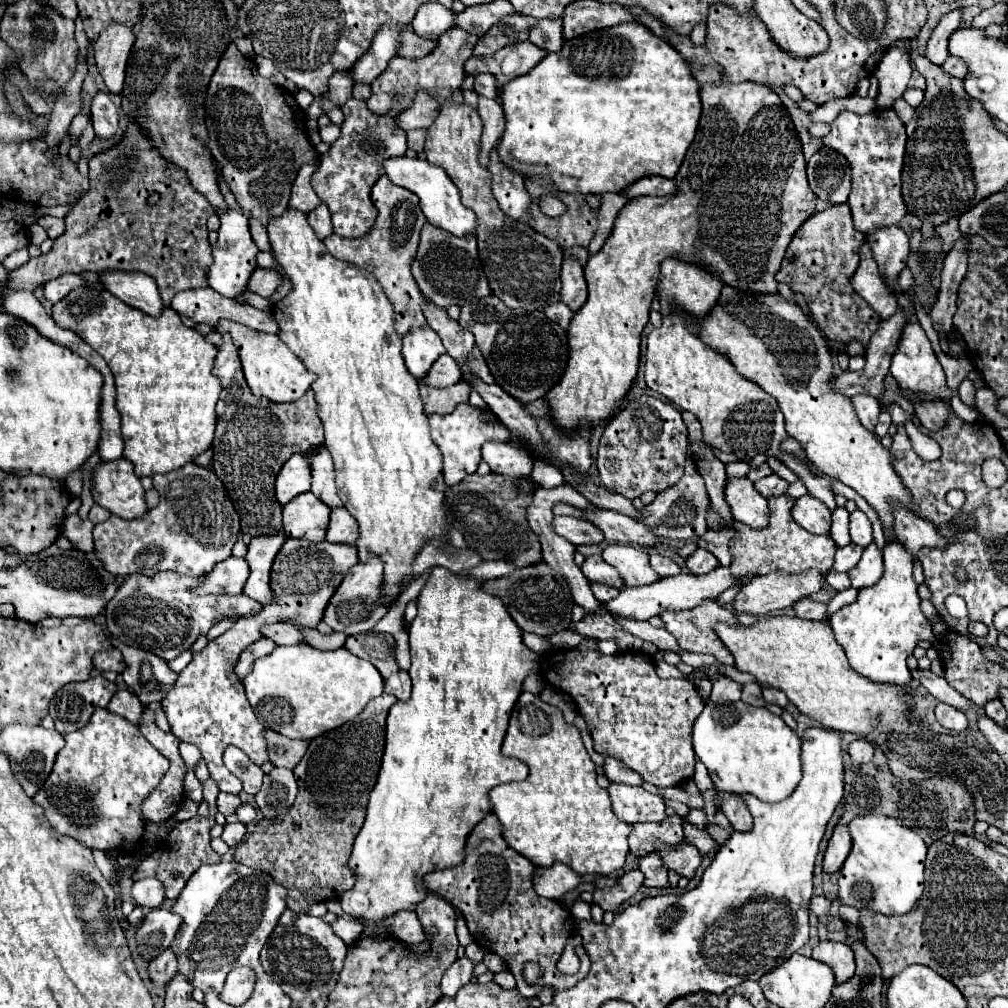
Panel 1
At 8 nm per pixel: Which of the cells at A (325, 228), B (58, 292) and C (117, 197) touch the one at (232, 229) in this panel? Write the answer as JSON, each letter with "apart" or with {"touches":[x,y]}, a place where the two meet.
{"A":"apart","B":"apart","C":{"touches":[210,267]}}

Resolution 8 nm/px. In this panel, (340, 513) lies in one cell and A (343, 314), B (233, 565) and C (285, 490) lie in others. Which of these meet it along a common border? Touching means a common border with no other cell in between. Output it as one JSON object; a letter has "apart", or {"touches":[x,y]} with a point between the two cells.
{"A":{"touches":[355,519]},"B":"apart","C":"apart"}

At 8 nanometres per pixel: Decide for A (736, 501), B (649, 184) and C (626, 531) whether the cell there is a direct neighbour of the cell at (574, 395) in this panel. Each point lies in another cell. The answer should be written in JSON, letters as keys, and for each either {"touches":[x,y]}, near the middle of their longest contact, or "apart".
{"A":"apart","B":{"touches":[657,196]},"C":"apart"}

